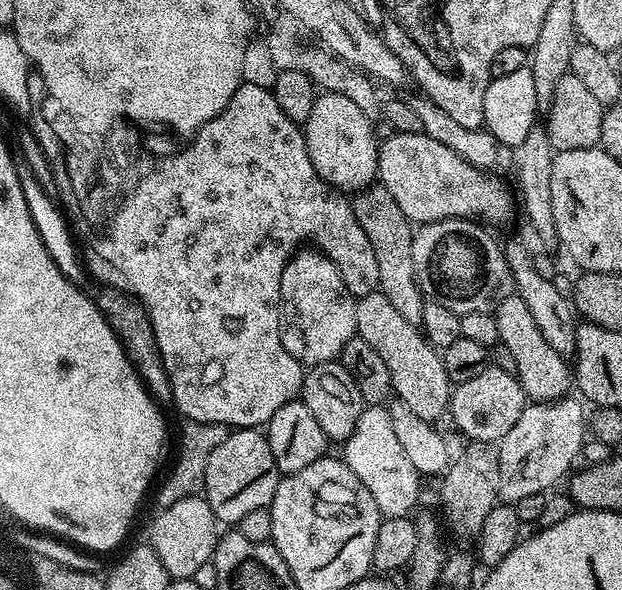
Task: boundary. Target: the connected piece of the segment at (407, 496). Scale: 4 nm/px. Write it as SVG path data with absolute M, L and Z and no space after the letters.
M364 406L357 421L357 429L353 429L353 433L342 447L343 462L349 469L353 469L353 473L357 473L357 481L361 481L365 489L369 489L369 497L377 501L377 509L383 519L408 517L412 514L411 510L419 503L421 476L401 450L399 438L393 430L390 410L386 406Z

